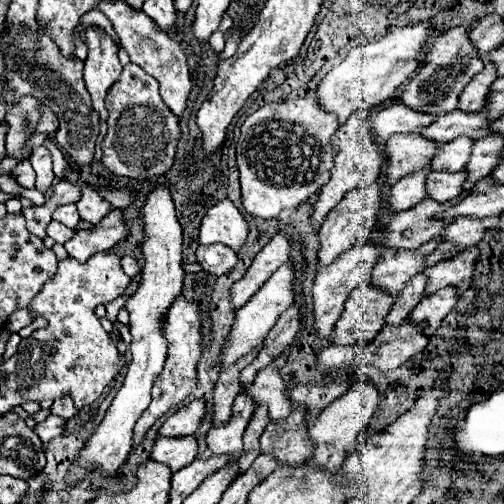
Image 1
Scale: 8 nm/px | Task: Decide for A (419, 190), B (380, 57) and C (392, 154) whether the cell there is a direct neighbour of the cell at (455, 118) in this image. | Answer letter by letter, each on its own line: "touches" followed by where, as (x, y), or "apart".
A: apart
B: apart
C: touches (431, 138)

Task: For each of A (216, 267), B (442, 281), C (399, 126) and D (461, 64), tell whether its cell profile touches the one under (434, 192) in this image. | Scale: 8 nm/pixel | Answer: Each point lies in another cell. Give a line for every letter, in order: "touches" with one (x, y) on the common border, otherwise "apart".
A: apart
B: apart
C: apart
D: apart

